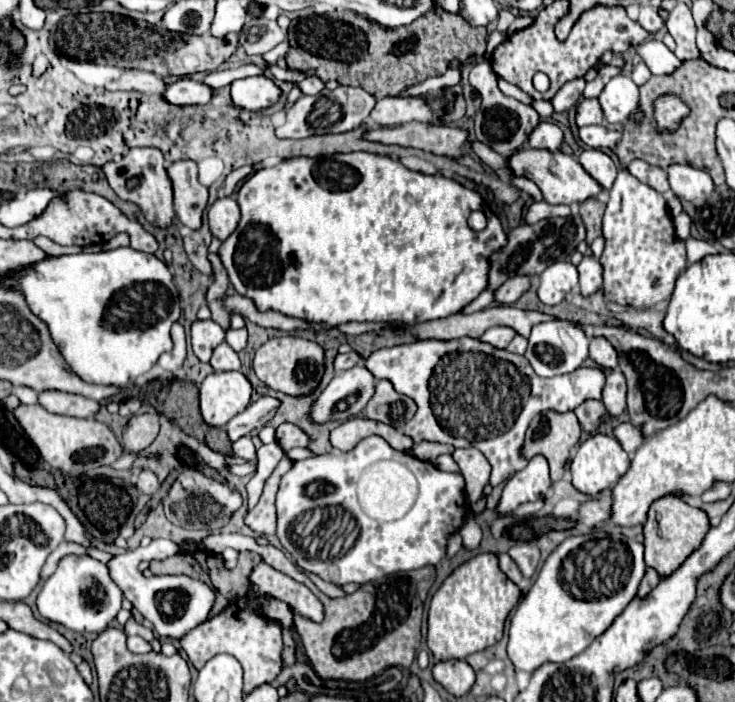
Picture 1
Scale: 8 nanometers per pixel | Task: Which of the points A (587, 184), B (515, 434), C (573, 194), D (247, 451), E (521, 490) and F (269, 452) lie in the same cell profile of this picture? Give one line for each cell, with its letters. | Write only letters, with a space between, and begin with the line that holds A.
A C
B
D
E
F

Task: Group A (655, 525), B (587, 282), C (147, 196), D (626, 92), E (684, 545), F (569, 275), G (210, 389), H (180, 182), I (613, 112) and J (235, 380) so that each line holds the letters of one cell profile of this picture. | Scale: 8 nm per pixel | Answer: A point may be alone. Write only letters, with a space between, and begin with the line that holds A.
A E
B
C
D I
F
G J
H

